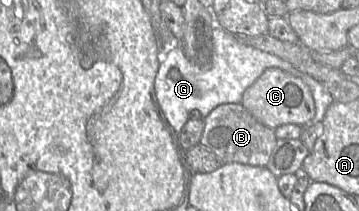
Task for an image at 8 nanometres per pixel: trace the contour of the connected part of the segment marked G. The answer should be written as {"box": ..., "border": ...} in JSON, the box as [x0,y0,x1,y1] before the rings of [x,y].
{"box":[154,24,334,133],"border":[[[215,24],[212,30],[213,56],[208,69],[202,69],[189,61],[181,46],[173,46],[162,52],[162,58],[154,80],[158,104],[171,127],[179,133],[189,119],[192,110],[198,110],[204,118],[218,105],[240,103],[243,92],[252,85],[267,68],[279,68],[299,77],[310,89],[315,115],[311,123],[321,122],[329,105],[334,101],[328,90],[310,75],[299,71],[289,62],[245,44],[237,36]]]}

